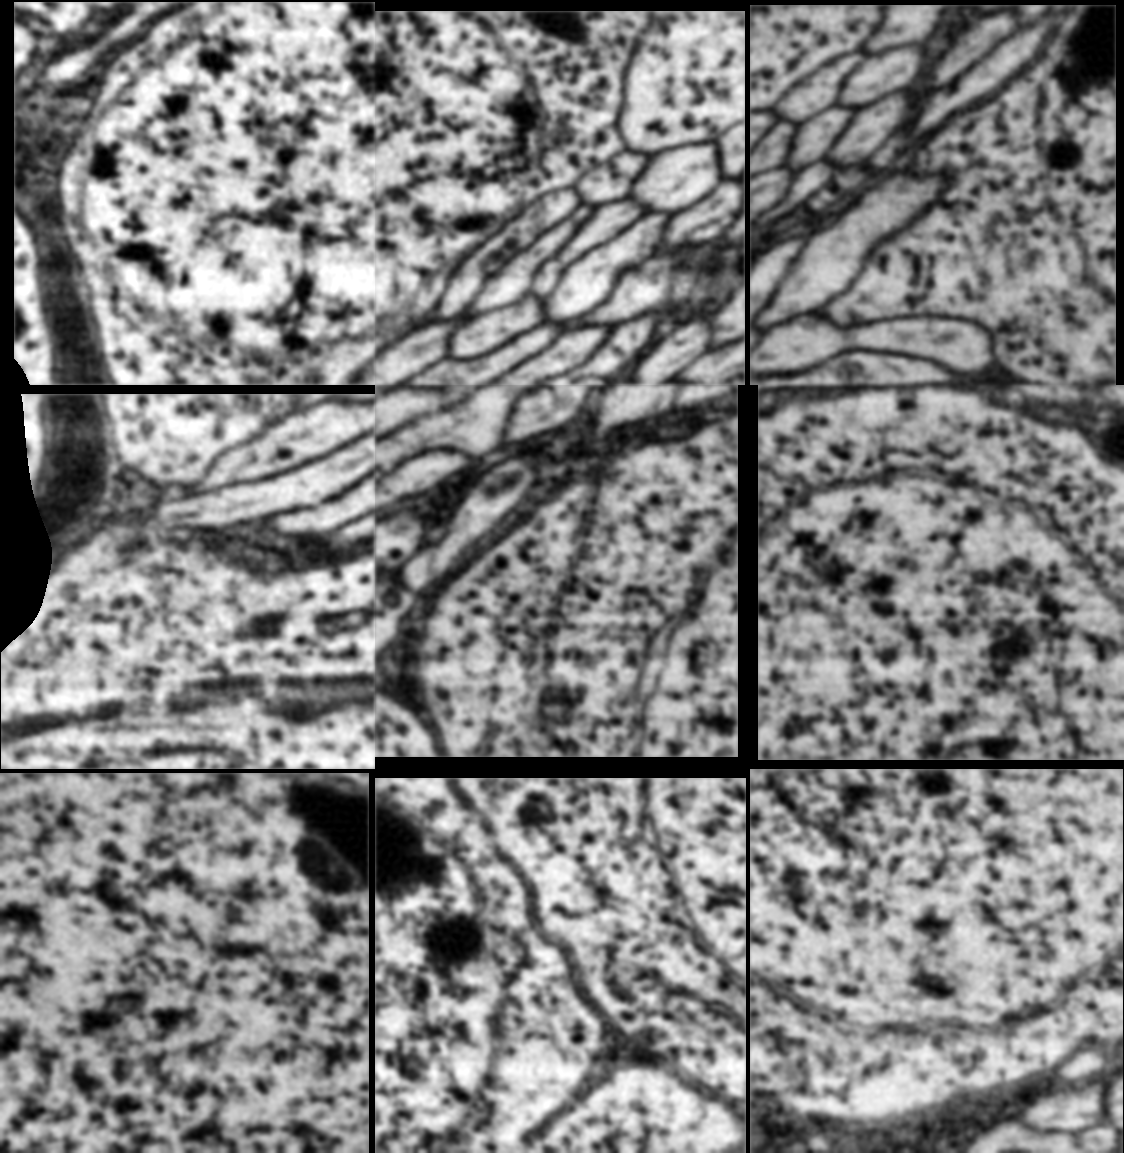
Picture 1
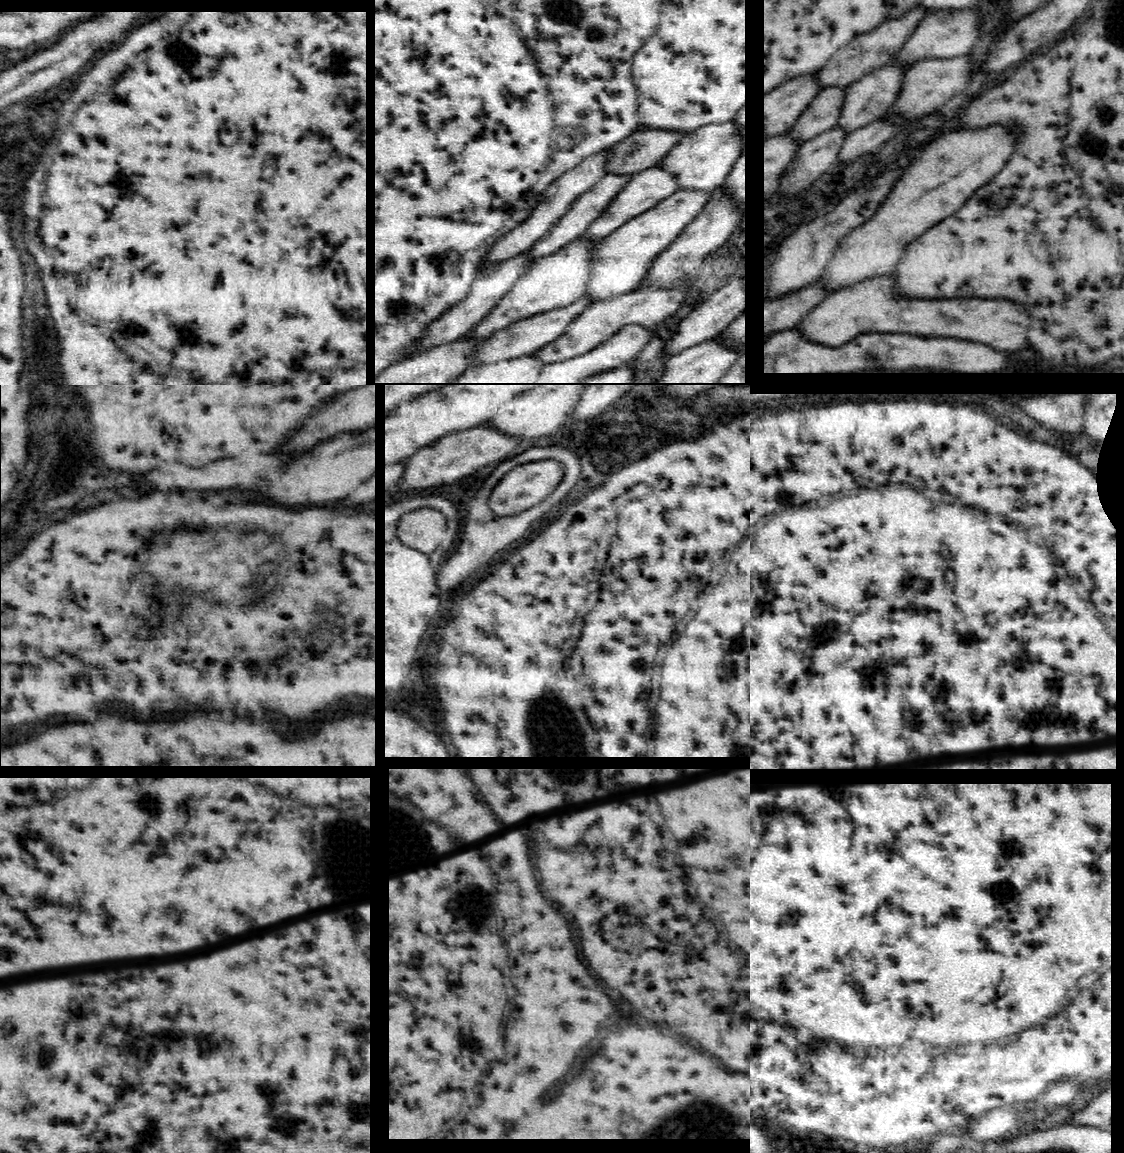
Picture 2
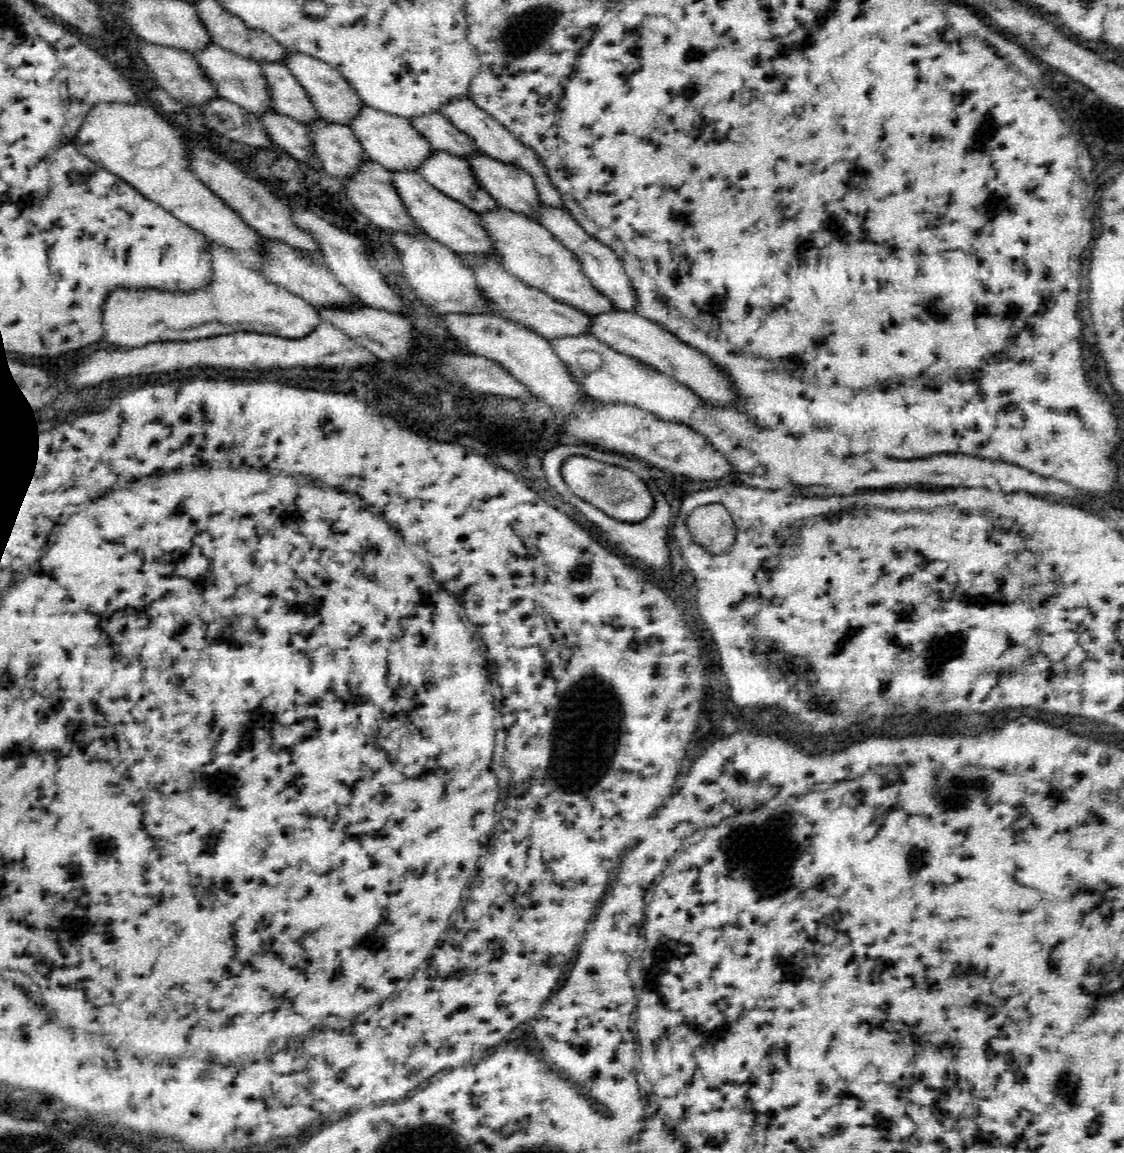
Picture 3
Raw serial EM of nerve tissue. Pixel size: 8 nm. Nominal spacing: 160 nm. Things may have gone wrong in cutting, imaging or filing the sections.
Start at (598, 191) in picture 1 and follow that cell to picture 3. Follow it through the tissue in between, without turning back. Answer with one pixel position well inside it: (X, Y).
(435, 130)

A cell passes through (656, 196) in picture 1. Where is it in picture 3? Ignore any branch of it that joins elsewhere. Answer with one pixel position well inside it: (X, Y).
(390, 141)

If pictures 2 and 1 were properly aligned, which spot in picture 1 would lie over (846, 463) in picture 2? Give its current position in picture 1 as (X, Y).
(863, 439)

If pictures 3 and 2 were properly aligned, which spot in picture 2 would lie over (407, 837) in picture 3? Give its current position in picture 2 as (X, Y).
(725, 804)

